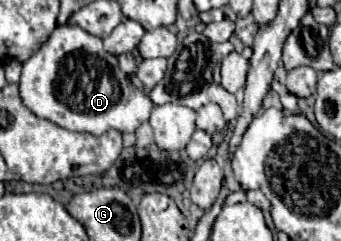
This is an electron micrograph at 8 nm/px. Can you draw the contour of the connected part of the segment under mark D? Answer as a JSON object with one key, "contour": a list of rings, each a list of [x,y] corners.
{"contour":[[[58,25],[48,41],[22,65],[20,95],[38,117],[70,131],[102,135],[108,129],[134,131],[150,117],[154,103],[122,73],[116,55],[104,51],[102,39],[78,25]]]}

